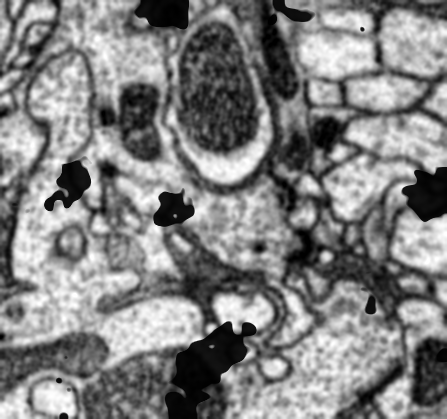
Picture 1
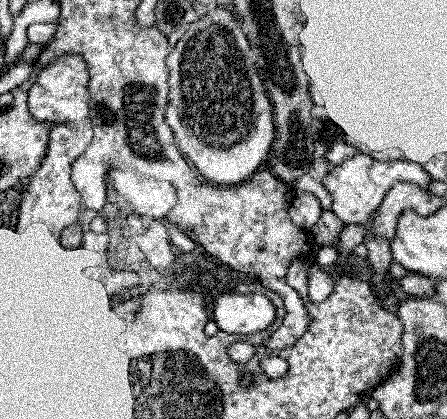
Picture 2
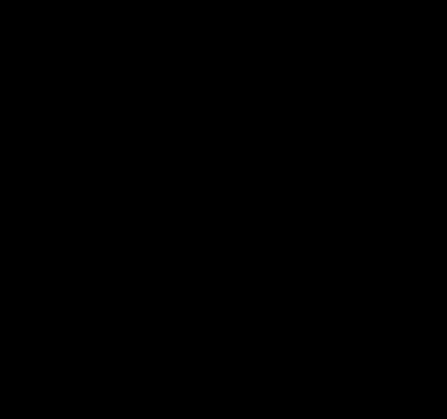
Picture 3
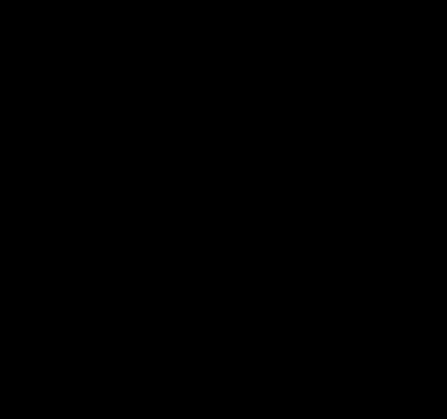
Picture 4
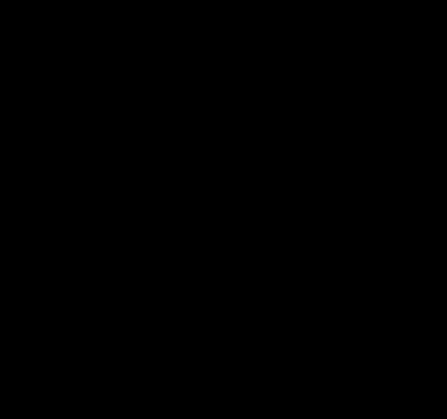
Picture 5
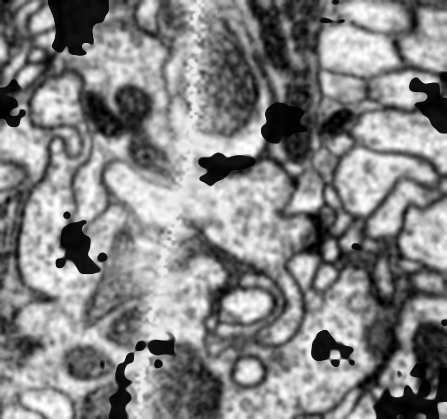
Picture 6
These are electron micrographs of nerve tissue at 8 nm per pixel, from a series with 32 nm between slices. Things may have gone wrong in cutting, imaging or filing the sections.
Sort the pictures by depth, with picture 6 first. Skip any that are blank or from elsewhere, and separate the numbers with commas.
6, 2, 1

